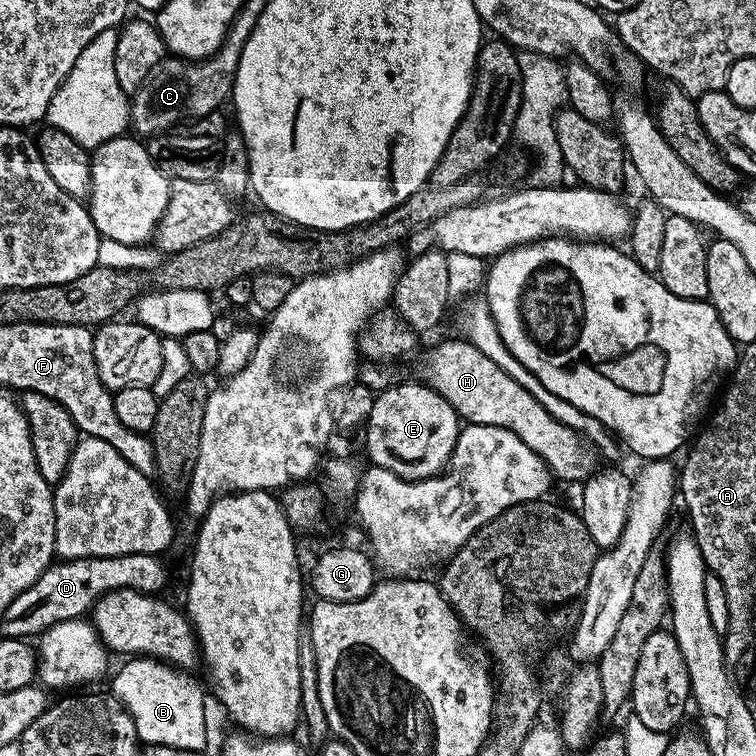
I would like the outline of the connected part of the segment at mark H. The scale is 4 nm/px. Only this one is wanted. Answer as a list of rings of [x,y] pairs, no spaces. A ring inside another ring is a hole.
[[[466,338],[460,340],[444,340],[436,344],[428,352],[424,360],[423,383],[429,388],[442,394],[450,406],[460,415],[461,421],[470,424],[481,424],[482,426],[498,426],[518,434],[542,462],[546,462],[549,472],[557,481],[577,480],[583,482],[597,471],[596,452],[588,448],[588,444],[579,435],[577,429],[568,424],[563,424],[558,418],[554,418],[498,362],[490,362],[478,346],[474,346]]]

